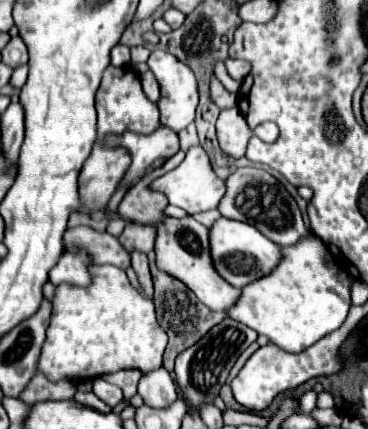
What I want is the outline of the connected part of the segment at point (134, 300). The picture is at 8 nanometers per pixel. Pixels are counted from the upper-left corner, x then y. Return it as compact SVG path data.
M92 265L90 275L94 281L88 287L56 287L38 371L50 381L70 379L78 383L120 369L152 371L162 367L168 335L158 325L152 299L132 287L120 267Z

